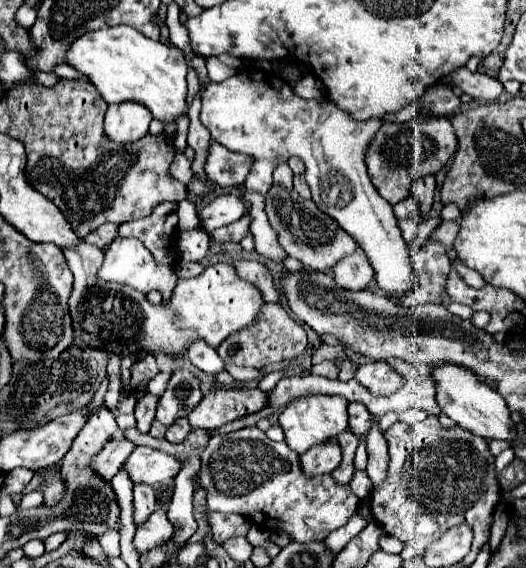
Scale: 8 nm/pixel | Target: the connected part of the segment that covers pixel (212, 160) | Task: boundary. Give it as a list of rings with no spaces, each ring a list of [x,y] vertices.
[[[213,143],[209,147],[209,159],[205,165],[207,177],[223,189],[239,187],[243,185],[249,167],[253,165],[253,159],[249,155],[237,155],[235,151],[229,151],[227,147],[221,147],[219,143]]]

